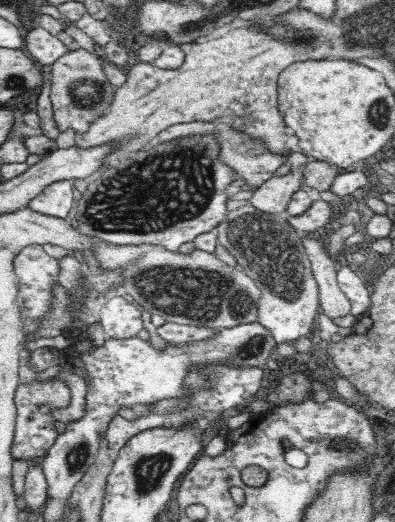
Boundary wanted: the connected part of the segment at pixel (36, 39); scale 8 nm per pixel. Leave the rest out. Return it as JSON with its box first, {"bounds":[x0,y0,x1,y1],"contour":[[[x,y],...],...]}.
{"bounds":[24,27,69,67],"contour":[[[34,27],[24,36],[25,53],[39,67],[53,66],[69,49],[42,27]]]}

